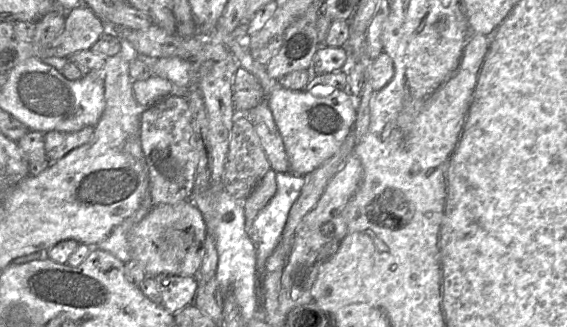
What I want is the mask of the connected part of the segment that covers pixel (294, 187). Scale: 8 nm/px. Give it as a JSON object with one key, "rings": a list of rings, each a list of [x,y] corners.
{"rings":[[[276,172],[276,193],[258,213],[248,231],[256,249],[256,270],[260,283],[266,261],[278,246],[290,209],[298,199],[304,185],[305,176]]]}

